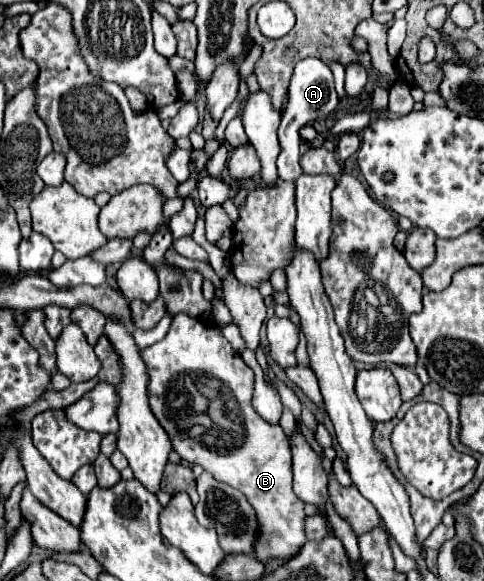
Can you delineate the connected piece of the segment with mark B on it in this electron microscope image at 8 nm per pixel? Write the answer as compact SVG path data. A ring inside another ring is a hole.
M178 313L178 315L174 315L172 325L170 325L166 337L164 337L162 341L158 341L158 343L146 347L146 349L142 351L142 359L144 359L144 363L146 363L146 367L148 367L148 373L150 373L150 385L148 385L150 407L152 407L154 415L158 417L160 425L166 429L170 441L172 441L174 451L176 451L182 459L186 459L186 461L190 461L190 463L196 463L196 465L202 465L202 467L204 467L208 473L212 473L218 481L228 483L230 487L242 491L242 493L246 495L248 503L254 507L256 519L260 521L260 527L258 527L258 543L254 543L256 559L262 561L262 563L264 563L264 561L274 561L274 559L284 561L284 559L290 559L292 555L296 555L296 553L304 547L304 543L306 543L306 529L304 529L306 513L304 513L304 503L302 503L302 501L294 495L294 491L292 491L292 455L290 455L288 439L286 439L286 435L284 435L284 431L282 431L280 425L270 425L270 423L266 423L266 421L254 411L254 407L252 407L252 403L250 403L250 401L252 401L252 391L254 391L254 373L252 373L252 369L242 361L242 357L236 355L236 351L232 349L232 345L224 339L220 327L218 327L218 325L202 325L202 321L200 321L198 317L190 317L190 315L186 315L186 313Z

